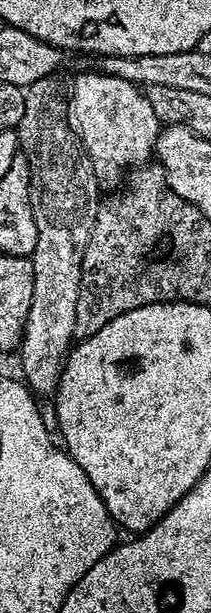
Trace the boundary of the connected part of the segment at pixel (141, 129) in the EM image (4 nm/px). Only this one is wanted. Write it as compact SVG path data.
M86 71L75 77L74 88L71 86L68 91L68 125L89 155L95 176L105 184L122 179L127 169L142 166L155 154L160 120L149 98L143 92L141 95L135 84L101 73Z

